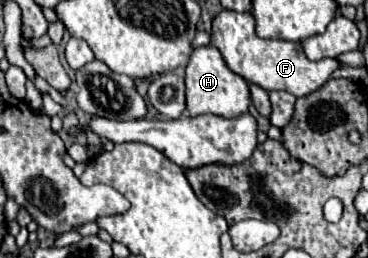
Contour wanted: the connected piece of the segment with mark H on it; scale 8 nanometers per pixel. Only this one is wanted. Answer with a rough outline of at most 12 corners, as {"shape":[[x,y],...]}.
{"shape":[[213,45],[187,65],[187,111],[237,117],[249,83]]}

